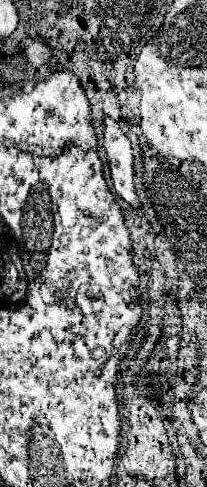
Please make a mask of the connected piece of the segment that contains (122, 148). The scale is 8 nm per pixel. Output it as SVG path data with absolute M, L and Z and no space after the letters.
M105 118L105 134L101 146L107 154L115 192L133 208L141 208L135 194L135 170L133 170L133 148L125 132L111 118Z

